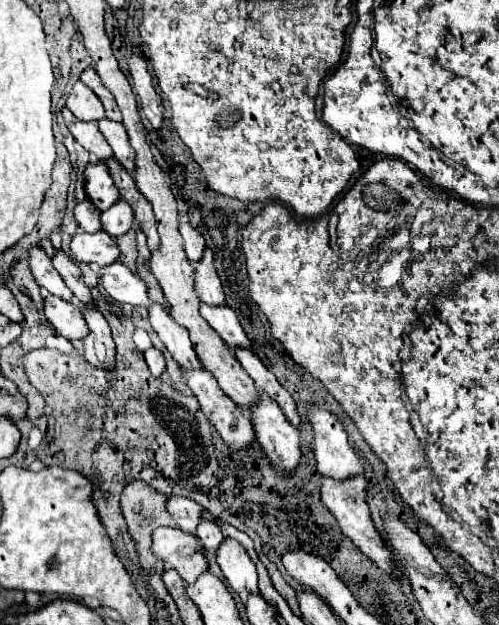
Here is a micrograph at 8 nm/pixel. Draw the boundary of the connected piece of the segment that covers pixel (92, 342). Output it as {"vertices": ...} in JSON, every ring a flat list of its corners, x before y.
{"vertices":[[81,308,85,312,85,322,91,334,83,340,83,350,87,362,101,370,115,370,115,342,111,328,97,308]]}

